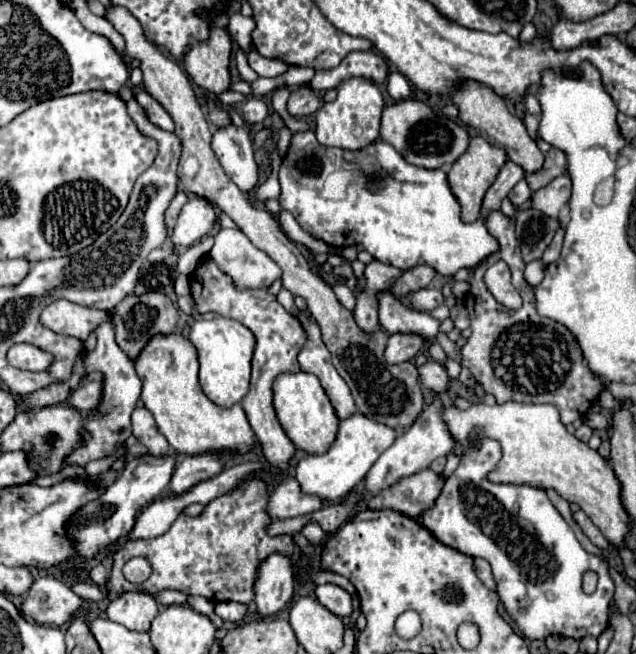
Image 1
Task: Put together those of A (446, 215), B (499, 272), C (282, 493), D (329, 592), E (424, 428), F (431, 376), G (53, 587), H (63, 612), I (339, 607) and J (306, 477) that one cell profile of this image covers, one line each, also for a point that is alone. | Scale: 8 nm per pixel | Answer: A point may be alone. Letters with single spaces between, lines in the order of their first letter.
A
B
C
D I
E
F
G H
J

